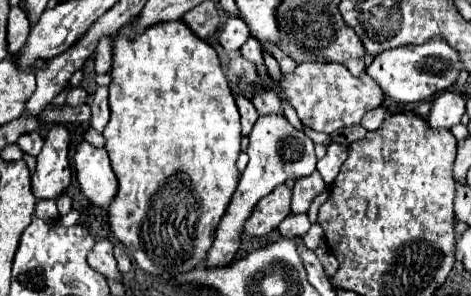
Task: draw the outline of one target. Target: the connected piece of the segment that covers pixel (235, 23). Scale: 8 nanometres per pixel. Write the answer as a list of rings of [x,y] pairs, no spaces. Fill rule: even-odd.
[[[229,18],[221,32],[217,34],[217,42],[225,48],[225,52],[229,54],[235,54],[239,52],[239,48],[247,42],[247,38],[251,36],[249,32],[249,26],[241,20],[241,18]]]

